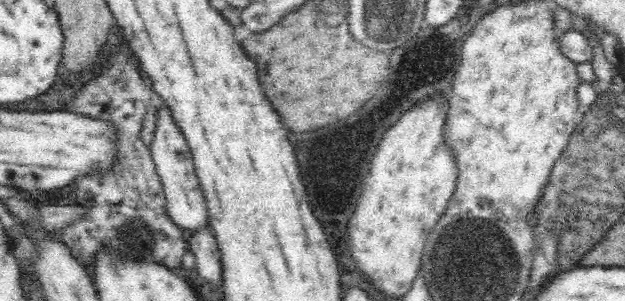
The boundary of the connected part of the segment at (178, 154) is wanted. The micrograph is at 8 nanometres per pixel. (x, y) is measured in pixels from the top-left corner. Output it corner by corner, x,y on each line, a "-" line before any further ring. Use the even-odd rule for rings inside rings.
163,102
160,108
155,108
153,115
155,115
155,128
149,150
160,178
166,200
166,211
179,227
193,230
197,226
203,226
208,218
206,200
196,175
191,148
168,104

